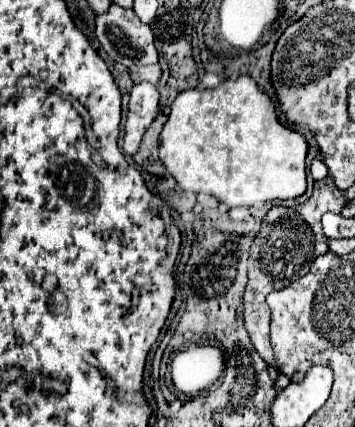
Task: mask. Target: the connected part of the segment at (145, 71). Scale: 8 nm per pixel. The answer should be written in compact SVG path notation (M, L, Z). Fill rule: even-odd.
M131 65L129 75L135 83L137 81L149 81L155 85L161 77L161 67L159 65Z

